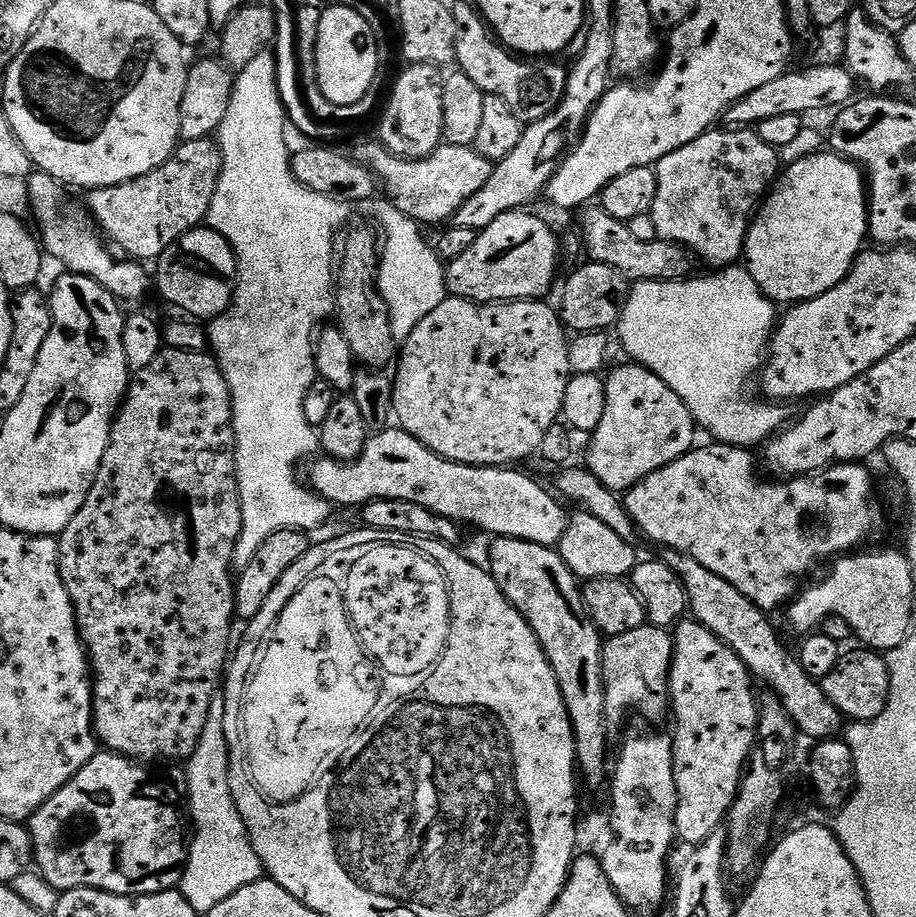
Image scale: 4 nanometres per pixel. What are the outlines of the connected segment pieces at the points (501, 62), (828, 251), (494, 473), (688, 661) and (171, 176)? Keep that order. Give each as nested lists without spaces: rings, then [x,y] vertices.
[[[460,2],[452,8],[458,26],[455,63],[459,71],[467,74],[485,94],[503,98],[522,121],[540,120],[554,111],[564,100],[569,69],[560,64],[548,64],[552,62],[540,62],[537,68],[527,68],[523,59],[517,58],[503,43],[494,39],[479,11],[468,4]]]
[[[825,150],[796,160],[789,168],[787,165],[782,178],[777,179],[748,226],[743,259],[748,273],[754,282],[758,282],[765,296],[769,296],[777,305],[791,306],[818,298],[826,294],[826,290],[838,286],[838,282],[846,278],[867,240],[868,194],[865,173],[861,165],[849,157]]]
[[[389,426],[379,434],[369,435],[362,454],[356,460],[345,462],[331,458],[319,459],[311,461],[312,469],[309,470],[308,476],[306,475],[306,480],[313,492],[317,492],[321,498],[334,506],[363,506],[371,500],[418,502],[418,506],[426,506],[426,510],[434,510],[434,514],[442,514],[461,526],[473,524],[474,527],[489,532],[489,537],[518,538],[547,548],[559,545],[570,519],[569,509],[564,509],[565,505],[551,491],[548,493],[538,481],[531,480],[526,473],[516,472],[520,470],[515,467],[479,468],[473,464],[459,464],[447,460],[434,454],[399,426]]]
[[[685,618],[675,625],[672,642],[672,673],[668,675],[670,712],[676,715],[676,732],[671,733],[676,787],[676,834],[688,846],[706,842],[710,834],[721,831],[744,779],[752,749],[756,746],[756,728],[760,725],[760,704],[752,689],[754,677],[742,658],[726,642],[719,640],[706,626]]]
[[[215,139],[185,140],[167,162],[150,170],[150,174],[118,186],[91,189],[92,197],[86,204],[101,233],[111,243],[113,240],[125,257],[155,262],[182,234],[207,221],[221,170],[222,154]]]

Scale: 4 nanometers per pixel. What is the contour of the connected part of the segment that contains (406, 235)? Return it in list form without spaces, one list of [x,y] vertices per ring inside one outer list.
[[[365,200],[362,208],[376,219],[375,227],[382,233],[382,259],[378,264],[380,297],[392,312],[392,328],[398,334],[407,334],[418,326],[418,322],[422,322],[422,318],[426,318],[426,314],[430,314],[430,310],[438,310],[448,296],[445,261],[441,260],[439,251],[433,245],[432,248],[428,245],[427,238],[420,233],[423,232],[421,225],[402,214],[402,210],[395,208],[391,200]]]

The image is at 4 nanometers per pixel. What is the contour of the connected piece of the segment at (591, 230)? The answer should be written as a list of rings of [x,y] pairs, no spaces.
[[[599,206],[585,207],[580,214],[580,232],[584,235],[584,248],[588,251],[589,261],[618,270],[629,282],[680,282],[689,275],[687,272],[691,270],[693,261],[680,245],[659,238],[654,242],[642,242],[630,234],[625,221],[610,218],[610,214]]]

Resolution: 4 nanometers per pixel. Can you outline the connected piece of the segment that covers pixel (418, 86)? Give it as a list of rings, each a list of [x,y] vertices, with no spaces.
[[[408,64],[405,69],[397,78],[392,93],[389,96],[387,93],[386,103],[379,113],[381,116],[378,140],[394,155],[417,160],[438,150],[444,143],[442,86],[445,73],[434,64]]]

